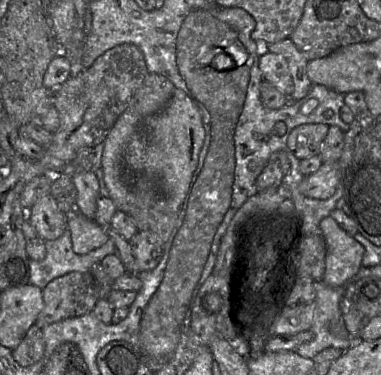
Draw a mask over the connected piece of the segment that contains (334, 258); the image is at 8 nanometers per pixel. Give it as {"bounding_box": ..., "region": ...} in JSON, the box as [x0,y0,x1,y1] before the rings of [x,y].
{"bounding_box":[320,216,365,287],"region":[[[331,216],[321,220],[320,229],[327,248],[323,281],[337,287],[359,271],[365,250]]]}

